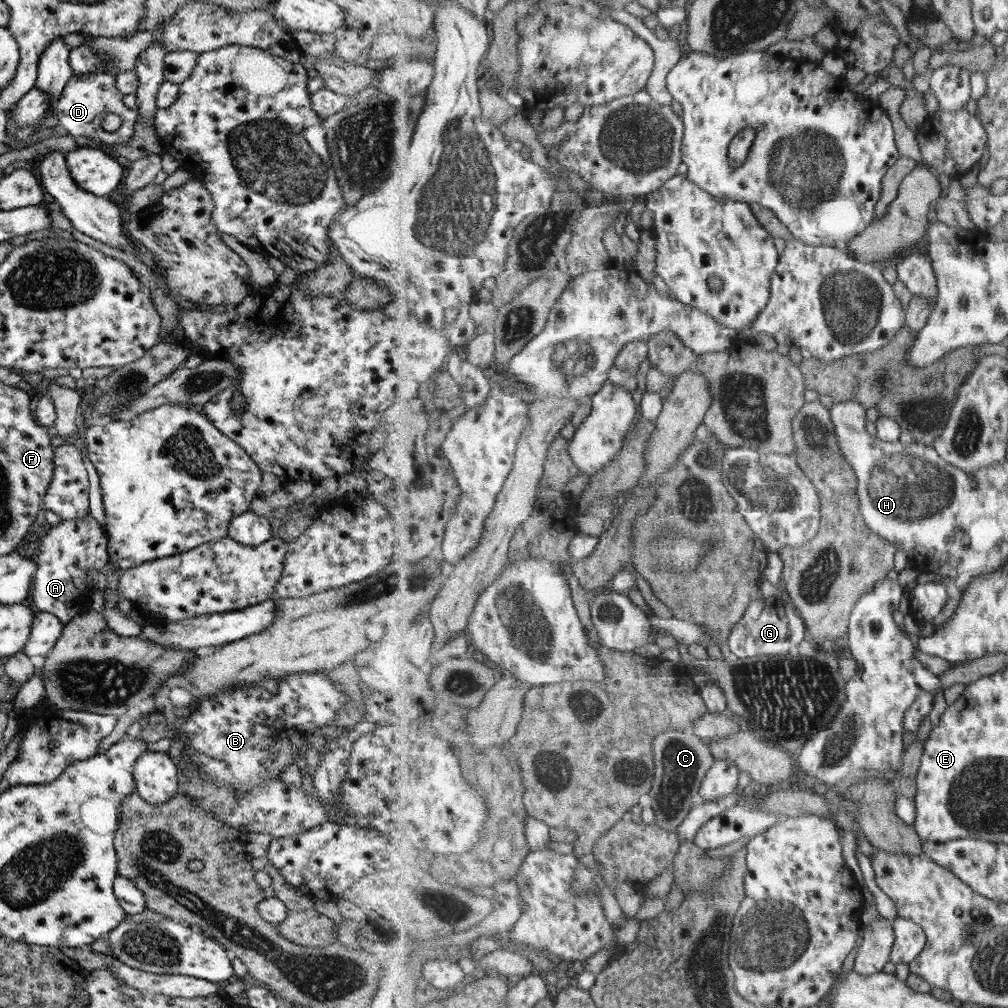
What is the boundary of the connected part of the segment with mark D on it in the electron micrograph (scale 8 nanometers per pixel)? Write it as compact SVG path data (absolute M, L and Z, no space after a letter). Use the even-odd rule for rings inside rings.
M111 72L93 73L93 74L73 74L65 83L65 86L60 92L60 97L55 101L52 108L52 116L56 118L57 125L63 127L71 137L83 136L83 138L90 138L92 142L100 142L101 148L109 148L107 151L110 153L110 148L117 144L125 144L133 134L133 126L138 119L138 112L135 109L127 108L123 104L123 95L117 91L114 83L115 74ZM107 114L115 114L121 119L119 130L114 132L104 132L101 128L101 122Z

